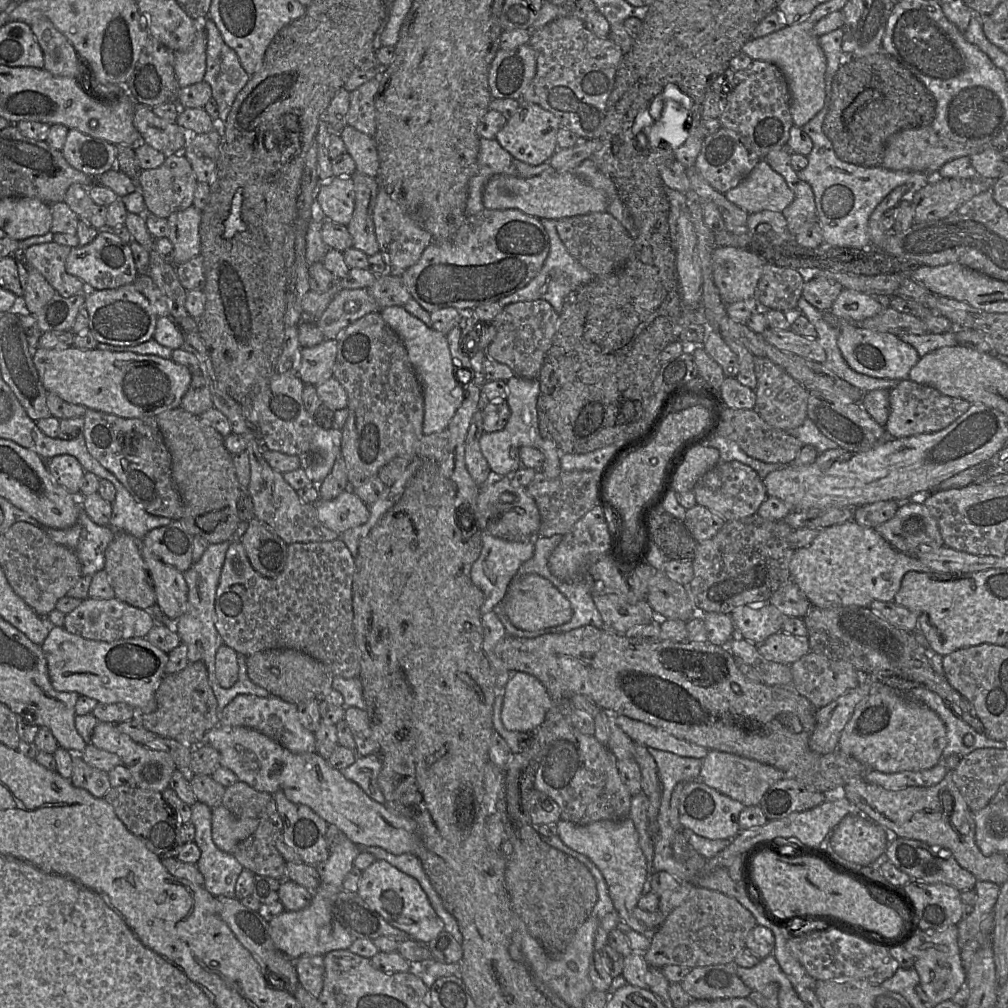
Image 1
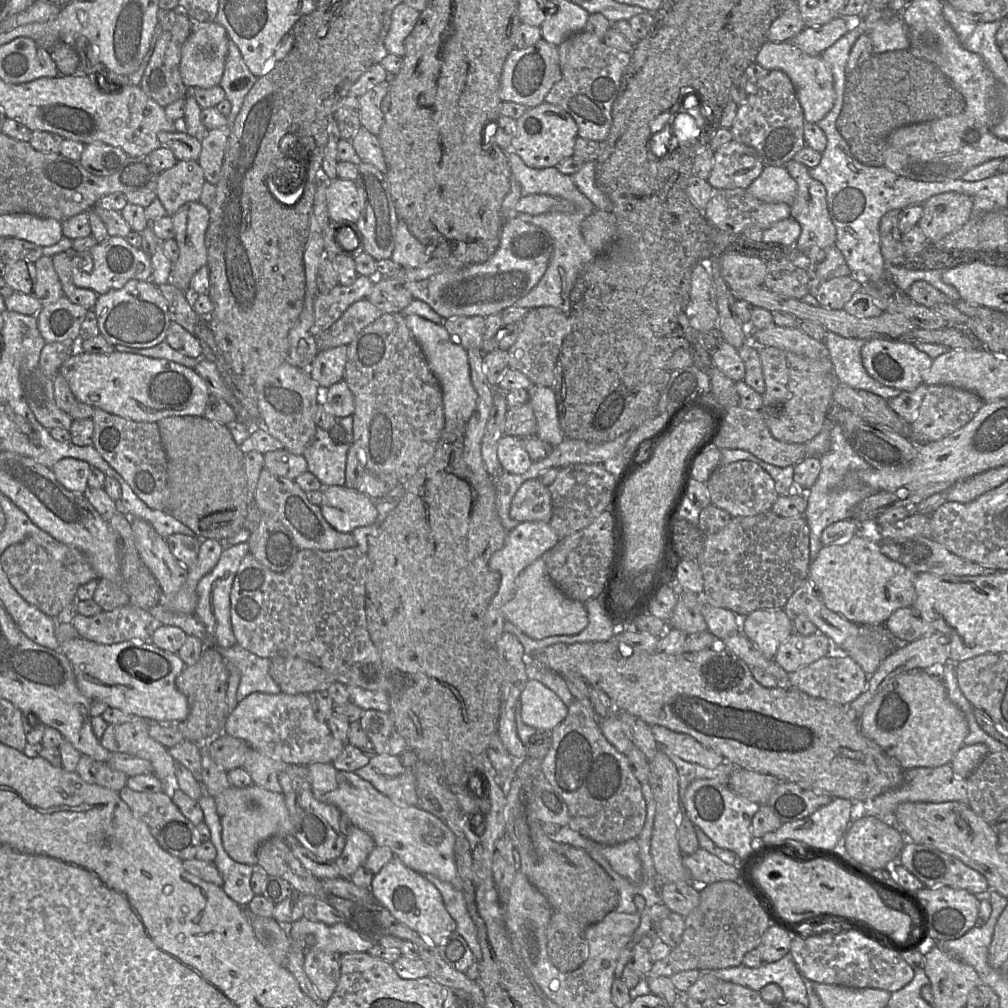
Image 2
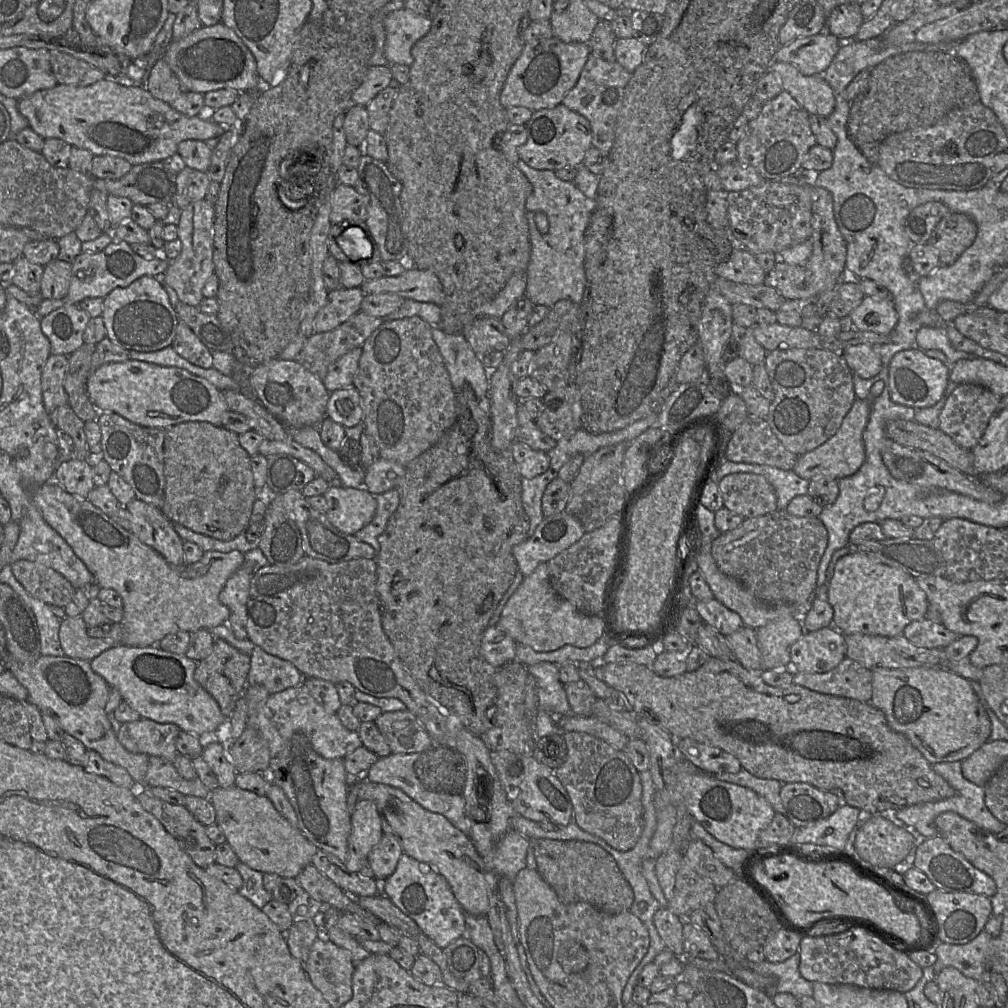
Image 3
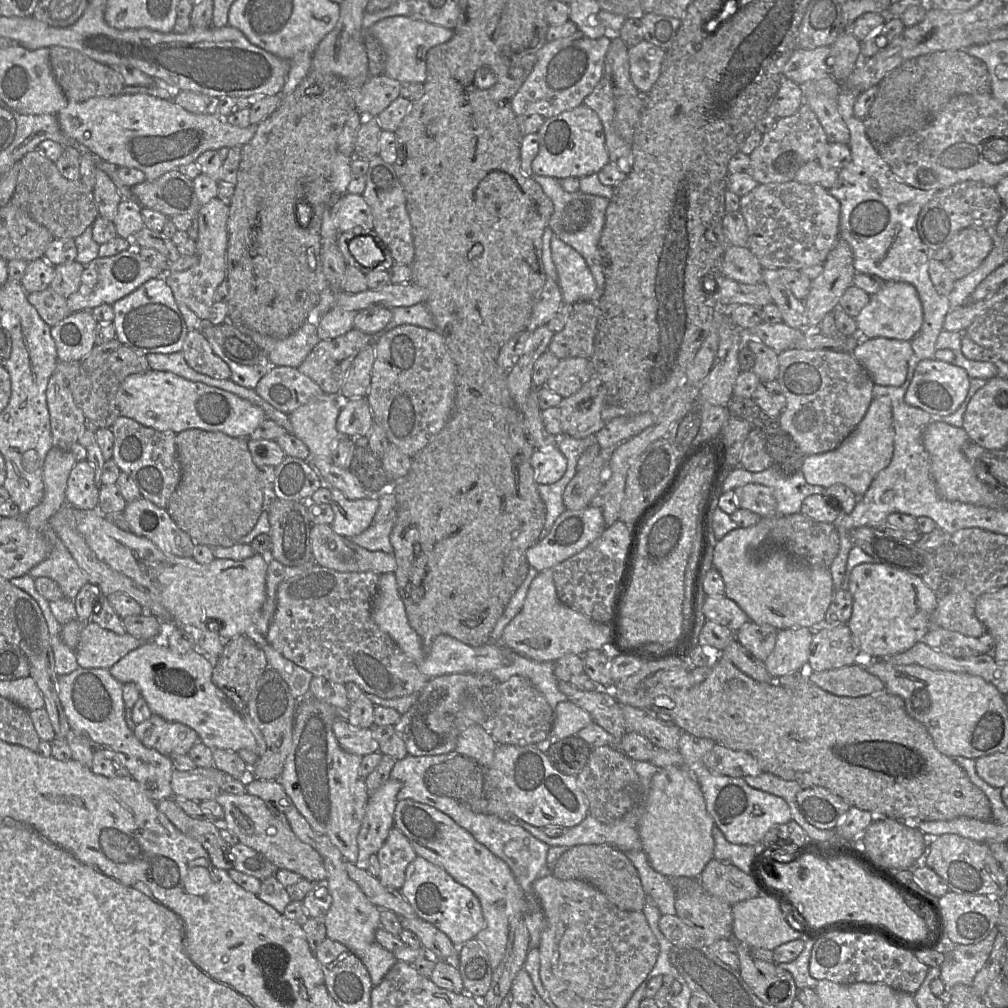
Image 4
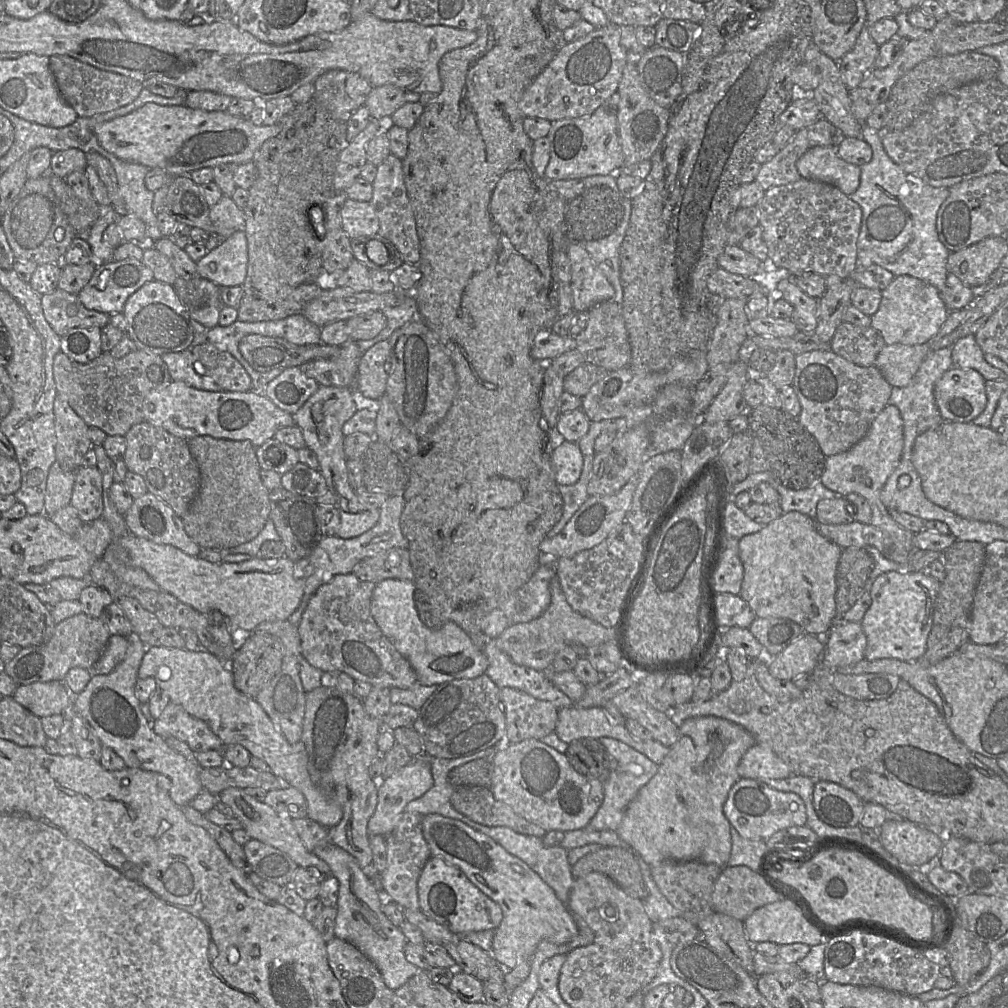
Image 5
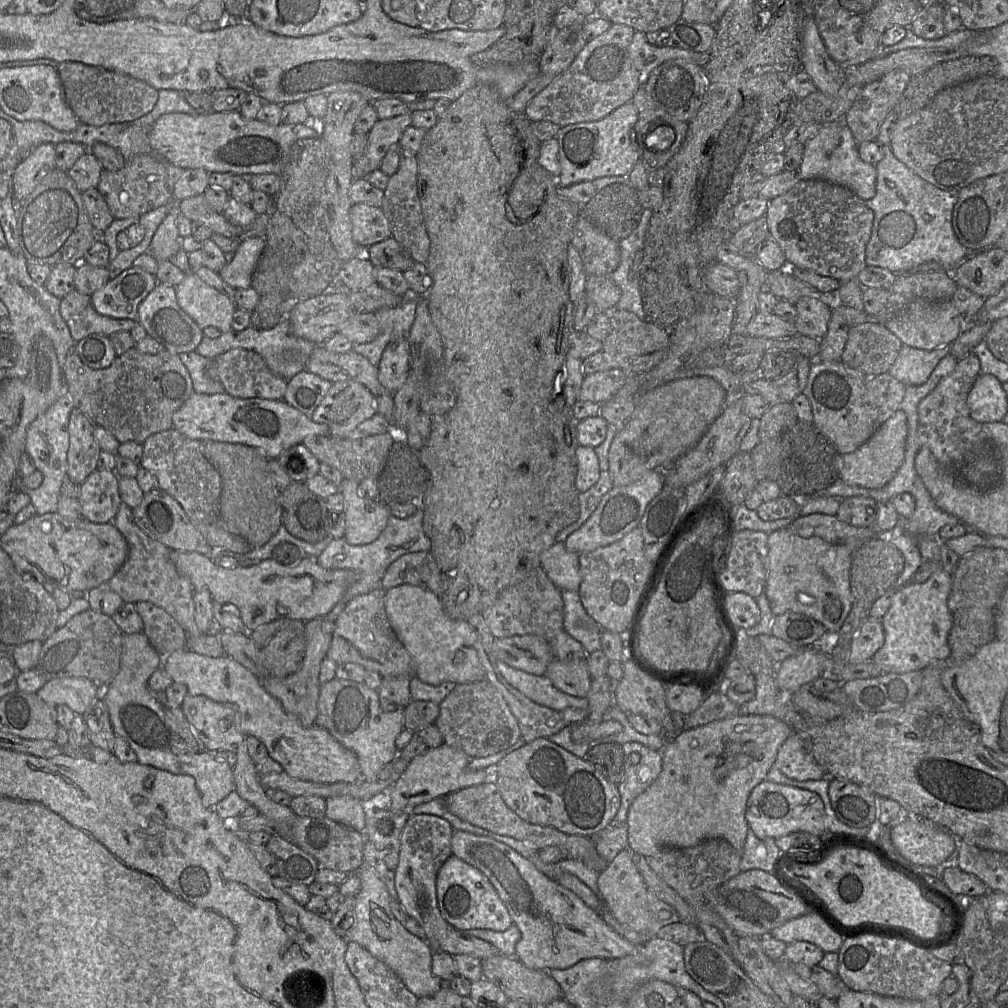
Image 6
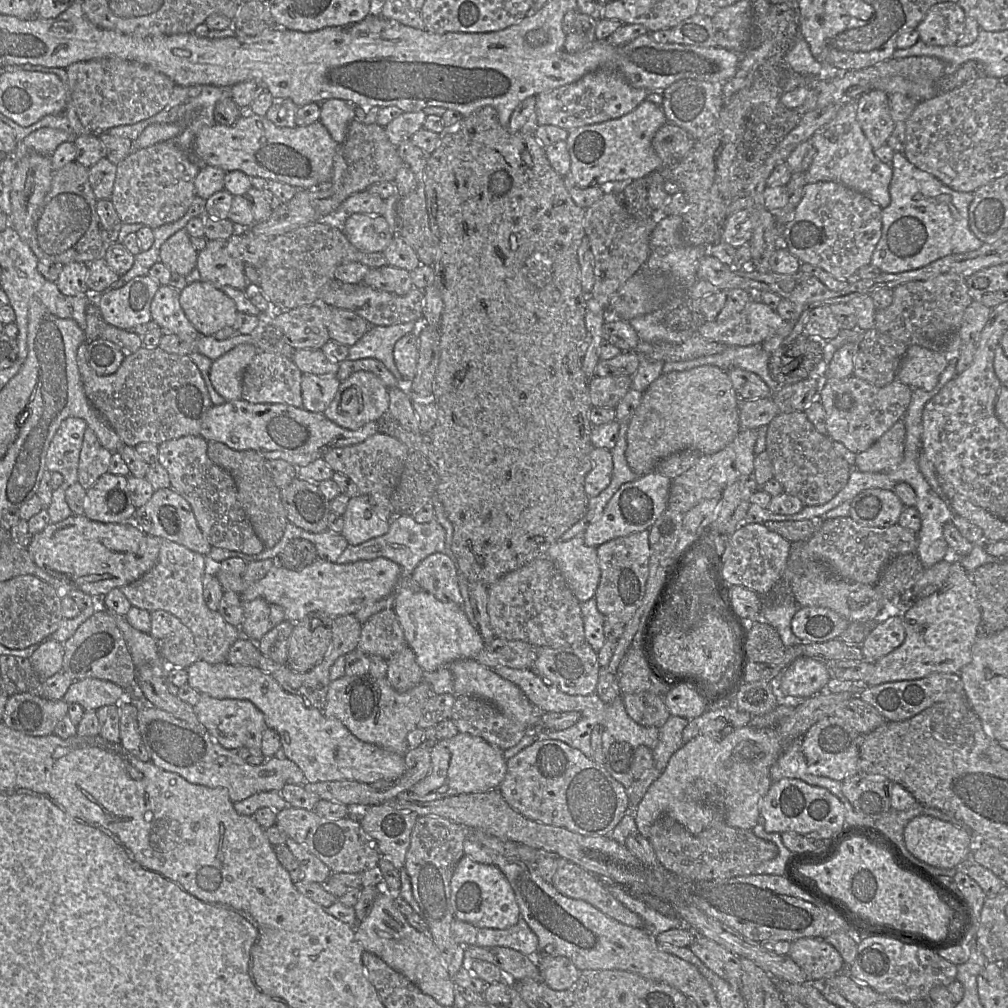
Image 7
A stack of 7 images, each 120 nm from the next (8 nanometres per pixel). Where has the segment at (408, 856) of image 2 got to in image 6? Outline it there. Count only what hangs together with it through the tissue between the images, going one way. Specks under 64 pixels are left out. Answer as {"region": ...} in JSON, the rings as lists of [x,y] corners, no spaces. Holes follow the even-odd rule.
{"region":[[[454,830],[452,856],[482,872],[507,907],[521,932],[515,958],[526,967],[548,971],[566,969],[584,959],[618,959],[632,954],[636,945],[621,936],[577,895],[550,879],[510,847],[486,836]]]}

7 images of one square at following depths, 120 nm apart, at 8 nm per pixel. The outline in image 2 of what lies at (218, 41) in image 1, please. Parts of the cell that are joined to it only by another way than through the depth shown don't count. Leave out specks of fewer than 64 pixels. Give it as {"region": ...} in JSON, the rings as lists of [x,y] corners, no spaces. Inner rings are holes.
{"region":[[[229,39],[228,53],[220,81],[220,86],[225,92],[225,98],[231,103],[231,111],[227,116],[227,125],[232,126],[241,110],[245,96],[256,80],[257,77],[249,70],[240,50]]]}

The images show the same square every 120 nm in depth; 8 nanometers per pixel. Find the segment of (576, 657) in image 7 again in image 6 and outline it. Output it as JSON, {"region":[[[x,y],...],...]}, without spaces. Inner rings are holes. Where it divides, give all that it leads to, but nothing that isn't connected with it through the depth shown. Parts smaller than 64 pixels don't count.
{"region":[[[553,659],[545,674],[558,690],[575,697],[587,697],[592,678],[586,659],[561,661]]]}

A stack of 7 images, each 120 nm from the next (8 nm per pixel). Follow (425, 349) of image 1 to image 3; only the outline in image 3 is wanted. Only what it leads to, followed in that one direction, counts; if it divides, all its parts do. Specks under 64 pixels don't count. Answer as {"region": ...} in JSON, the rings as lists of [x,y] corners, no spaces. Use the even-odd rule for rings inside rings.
{"region":[[[432,326],[432,336],[444,359],[455,392],[470,386],[477,398],[489,398],[490,371],[479,360],[462,334],[448,334]]]}

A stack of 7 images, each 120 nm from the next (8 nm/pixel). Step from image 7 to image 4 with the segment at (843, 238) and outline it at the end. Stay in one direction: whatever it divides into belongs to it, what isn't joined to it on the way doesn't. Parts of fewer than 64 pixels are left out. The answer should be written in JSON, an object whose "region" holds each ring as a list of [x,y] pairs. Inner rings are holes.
{"region":[[[759,184],[740,197],[740,212],[747,226],[748,247],[763,269],[802,270],[823,265],[840,239],[840,202],[817,184]]]}

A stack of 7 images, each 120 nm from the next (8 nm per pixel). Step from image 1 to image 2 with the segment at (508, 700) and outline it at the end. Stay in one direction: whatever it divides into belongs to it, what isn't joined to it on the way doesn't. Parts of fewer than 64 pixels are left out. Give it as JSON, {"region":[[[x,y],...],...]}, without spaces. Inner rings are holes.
{"region":[[[529,679],[521,692],[518,714],[528,726],[540,732],[552,731],[567,716],[568,707],[548,687]]]}

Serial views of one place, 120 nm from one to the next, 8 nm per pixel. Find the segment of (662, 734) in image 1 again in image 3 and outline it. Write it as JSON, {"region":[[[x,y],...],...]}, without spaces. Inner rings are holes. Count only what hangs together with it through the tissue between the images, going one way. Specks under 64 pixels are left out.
{"region":[[[676,739],[677,753],[701,771],[715,775],[737,773],[742,769],[739,760],[730,753],[692,739]]]}

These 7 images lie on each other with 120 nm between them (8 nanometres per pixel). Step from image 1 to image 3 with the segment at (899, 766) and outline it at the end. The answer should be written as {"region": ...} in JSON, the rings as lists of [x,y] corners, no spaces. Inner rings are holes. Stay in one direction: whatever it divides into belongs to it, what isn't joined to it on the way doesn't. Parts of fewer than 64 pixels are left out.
{"region":[[[877,668],[871,672],[873,695],[870,703],[885,714],[888,725],[904,735],[931,765],[939,762],[962,762],[988,742],[992,729],[991,720],[967,679],[941,668]]]}

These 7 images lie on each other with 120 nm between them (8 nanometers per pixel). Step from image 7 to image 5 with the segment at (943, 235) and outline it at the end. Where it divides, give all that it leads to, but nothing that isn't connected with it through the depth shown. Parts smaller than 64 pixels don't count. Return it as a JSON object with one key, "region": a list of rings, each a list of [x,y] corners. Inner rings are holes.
{"region":[[[862,125],[860,137],[872,148],[872,159],[860,166],[860,184],[849,197],[862,210],[857,239],[858,268],[880,266],[893,275],[909,275],[936,287],[941,294],[947,281],[950,251],[939,240],[937,213],[949,196],[947,187],[934,187],[906,173],[887,154],[881,132]]]}

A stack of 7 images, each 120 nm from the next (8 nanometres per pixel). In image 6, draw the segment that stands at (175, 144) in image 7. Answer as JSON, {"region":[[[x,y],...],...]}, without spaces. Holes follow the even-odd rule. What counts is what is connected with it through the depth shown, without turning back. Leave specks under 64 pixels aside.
{"region":[[[138,154],[126,160],[120,170],[103,170],[97,185],[98,192],[105,199],[115,219],[140,217],[173,201],[173,186],[164,163],[156,157]]]}

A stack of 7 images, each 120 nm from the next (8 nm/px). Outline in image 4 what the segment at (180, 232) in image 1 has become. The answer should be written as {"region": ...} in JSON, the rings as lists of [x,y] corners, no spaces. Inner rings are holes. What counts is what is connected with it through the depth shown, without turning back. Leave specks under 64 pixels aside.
{"region":[[[215,197],[208,203],[202,205],[195,217],[198,227],[197,238],[195,240],[198,263],[187,270],[163,275],[165,282],[173,292],[176,302],[184,304],[202,321],[208,321],[210,309],[215,303],[215,291],[226,279],[228,218],[229,206],[224,204],[220,199]]]}

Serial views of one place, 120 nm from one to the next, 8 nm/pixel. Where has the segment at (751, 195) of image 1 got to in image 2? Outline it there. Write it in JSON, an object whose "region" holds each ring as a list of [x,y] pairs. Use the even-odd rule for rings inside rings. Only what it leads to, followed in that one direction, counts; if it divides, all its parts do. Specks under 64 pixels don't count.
{"region":[[[764,166],[760,176],[746,188],[746,191],[767,203],[792,205],[797,196],[797,183],[785,167]]]}

